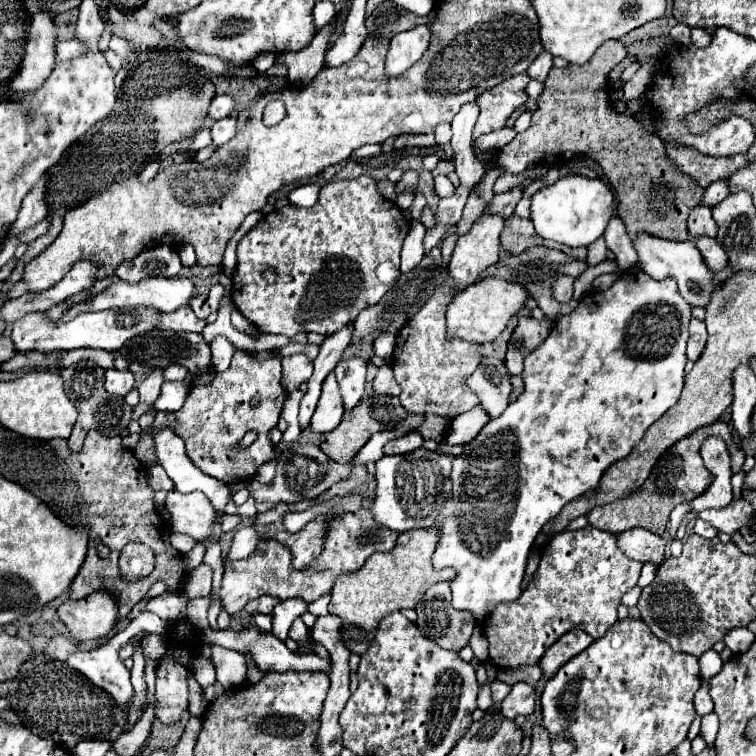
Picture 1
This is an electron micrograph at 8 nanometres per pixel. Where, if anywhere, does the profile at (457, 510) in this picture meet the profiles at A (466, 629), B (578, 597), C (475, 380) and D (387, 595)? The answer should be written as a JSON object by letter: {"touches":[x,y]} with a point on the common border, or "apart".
{"A":{"touches":[458,608]},"B":{"touches":[502,602]},"C":{"touches":[501,413]},"D":{"touches":[433,553]}}

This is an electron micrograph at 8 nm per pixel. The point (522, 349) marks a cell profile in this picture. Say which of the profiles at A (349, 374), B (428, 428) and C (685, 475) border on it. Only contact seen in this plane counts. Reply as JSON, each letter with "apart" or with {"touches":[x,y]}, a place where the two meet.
{"A":"apart","B":"apart","C":"apart"}

